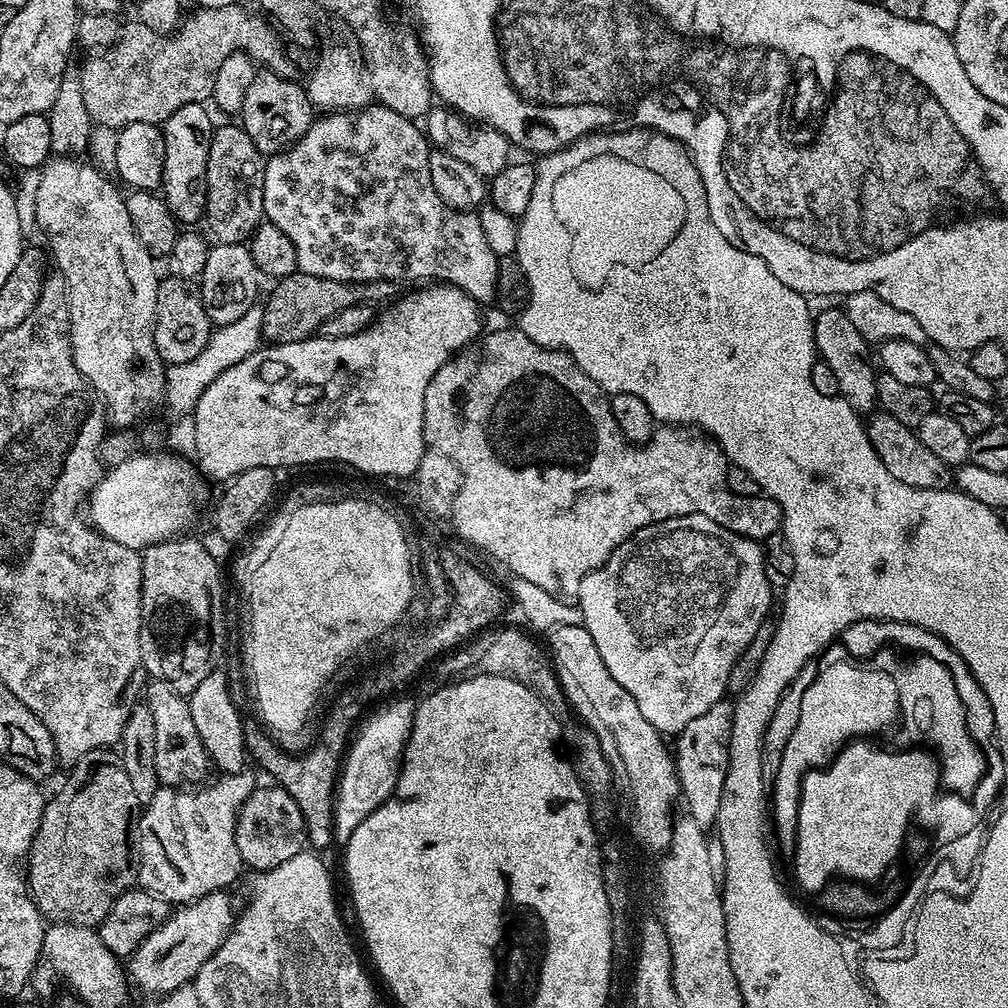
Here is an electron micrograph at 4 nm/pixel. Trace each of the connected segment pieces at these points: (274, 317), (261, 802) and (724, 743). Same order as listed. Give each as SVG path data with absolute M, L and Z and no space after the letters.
M299 270L289 276L283 276L275 287L276 289L269 294L268 301L263 301L262 304L264 309L262 330L264 340L269 345L309 340L311 336L319 333L322 322L334 318L338 310L364 301L388 299L391 301L397 295L397 285L390 280L376 280L372 284L343 284L337 280L318 278L314 274L306 274Z
M257 787L250 798L246 798L236 816L238 854L245 865L256 872L268 872L274 866L282 866L282 862L290 862L294 854L305 851L306 848L304 819L302 810L298 810L298 802L294 802L294 798L290 798L284 788L271 787Z
M725 698L714 702L706 714L701 714L699 718L694 718L675 737L674 759L676 762L676 777L680 783L680 796L688 803L686 808L687 815L694 818L694 822L703 830L708 830L716 823L718 806L722 806L722 786L726 782L726 770L728 769L728 751L730 750L730 730L734 726L734 710L737 705L730 702L731 699Z

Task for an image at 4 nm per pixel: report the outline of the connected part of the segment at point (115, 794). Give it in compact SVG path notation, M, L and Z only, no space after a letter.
M119 751L88 752L71 772L72 777L65 782L64 789L45 803L42 822L28 855L28 892L45 921L96 928L104 921L106 914L110 914L110 906L114 906L116 899L137 883L138 853L134 821L138 808Z

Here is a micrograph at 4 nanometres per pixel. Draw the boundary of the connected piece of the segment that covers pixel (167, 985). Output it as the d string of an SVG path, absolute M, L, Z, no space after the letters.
M212 892L201 899L177 907L166 923L154 930L128 960L129 979L155 996L168 995L184 984L191 983L201 967L217 952L235 924L236 909L229 893Z

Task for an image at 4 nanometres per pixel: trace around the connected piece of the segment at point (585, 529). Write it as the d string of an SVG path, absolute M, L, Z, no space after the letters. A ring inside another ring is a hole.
M516 326L500 328L497 332L487 332L473 340L468 347L461 348L451 360L440 365L434 378L430 378L430 386L426 386L424 399L424 442L431 451L446 454L446 458L454 461L460 471L458 498L450 509L450 517L452 516L453 522L456 523L455 535L459 539L461 536L462 539L469 540L474 547L489 552L498 563L505 564L512 571L510 573L513 577L532 582L559 598L579 597L582 578L586 578L586 574L590 574L596 568L602 567L615 548L627 544L638 530L642 530L648 524L657 524L679 516L705 516L718 522L726 530L757 542L763 542L769 536L775 536L781 531L784 511L771 495L743 496L730 490L728 485L730 461L720 449L719 443L707 432L695 426L664 426L656 430L652 439L643 446L629 443L620 432L618 422L611 412L609 393L603 392L572 361L567 352L562 352L558 348L538 346L538 342L526 338L526 334Z

